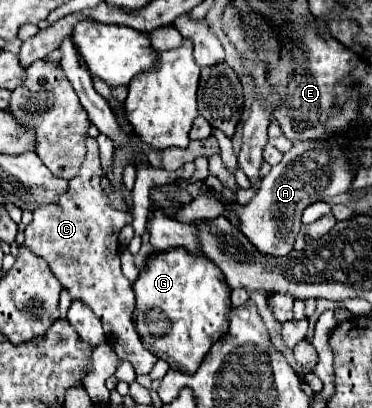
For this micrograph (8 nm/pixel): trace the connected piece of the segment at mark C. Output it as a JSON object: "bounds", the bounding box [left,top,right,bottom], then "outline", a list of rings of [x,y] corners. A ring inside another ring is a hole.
{"bounds":[26,137,158,373],"outline":[[[86,137],[86,157],[74,179],[68,181],[68,189],[60,195],[54,205],[38,205],[34,209],[34,219],[26,227],[26,247],[36,255],[44,257],[56,275],[56,279],[66,287],[72,299],[80,299],[92,309],[92,313],[102,321],[108,343],[114,347],[120,359],[134,365],[136,373],[150,373],[158,357],[150,353],[134,327],[134,291],[132,283],[122,275],[120,269],[120,229],[132,223],[132,193],[124,183],[110,183],[110,191],[102,187],[102,167],[98,141]],[[122,197],[128,209],[114,209],[108,199]]]}

